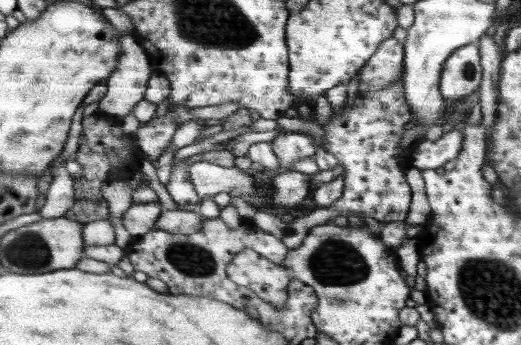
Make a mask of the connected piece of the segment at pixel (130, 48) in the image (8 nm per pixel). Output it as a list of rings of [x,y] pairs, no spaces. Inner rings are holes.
[[[128,33],[119,38],[119,63],[114,74],[106,80],[107,89],[105,95],[98,101],[98,109],[107,111],[111,115],[119,115],[123,118],[127,114],[132,113],[134,105],[143,100],[145,96],[146,83],[150,79],[153,70],[161,69],[149,63],[147,53],[141,47],[136,34]]]

